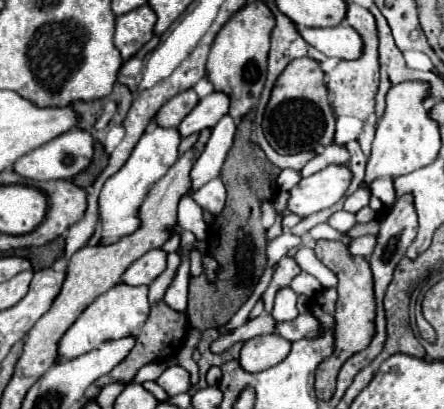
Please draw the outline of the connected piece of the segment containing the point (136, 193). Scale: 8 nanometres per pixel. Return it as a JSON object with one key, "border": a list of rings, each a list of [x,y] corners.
{"border":[[[155,128],[151,134],[143,134],[137,146],[133,148],[129,160],[123,164],[123,168],[113,174],[101,194],[99,194],[99,244],[115,244],[123,236],[133,234],[141,220],[139,220],[139,208],[143,200],[149,194],[149,188],[165,176],[165,172],[177,162],[177,146],[181,142],[181,136],[177,130],[169,128]]]}

